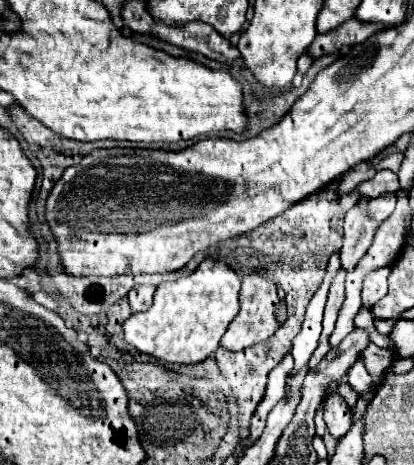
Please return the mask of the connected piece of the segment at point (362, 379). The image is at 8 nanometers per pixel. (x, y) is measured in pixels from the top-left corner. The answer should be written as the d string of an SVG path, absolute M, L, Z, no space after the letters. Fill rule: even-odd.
M356 360L352 364L346 378L348 378L348 384L352 386L352 390L356 390L356 392L366 392L370 388L370 374L366 372L364 364L360 364L360 360Z

